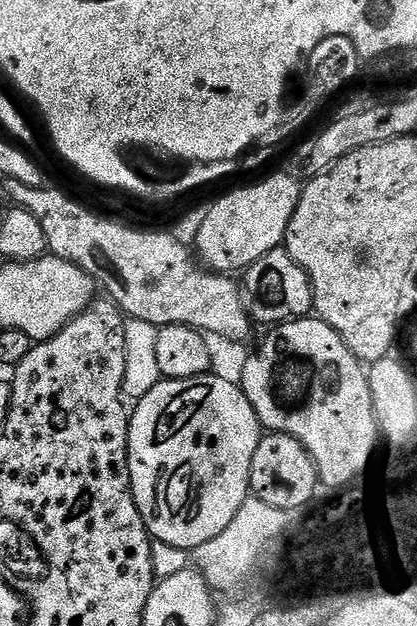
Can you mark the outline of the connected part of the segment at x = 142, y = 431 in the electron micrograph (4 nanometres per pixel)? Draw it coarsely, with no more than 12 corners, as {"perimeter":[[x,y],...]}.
{"perimeter":[[160,380],[129,416],[131,493],[171,548],[217,538],[265,435],[242,387]]}

